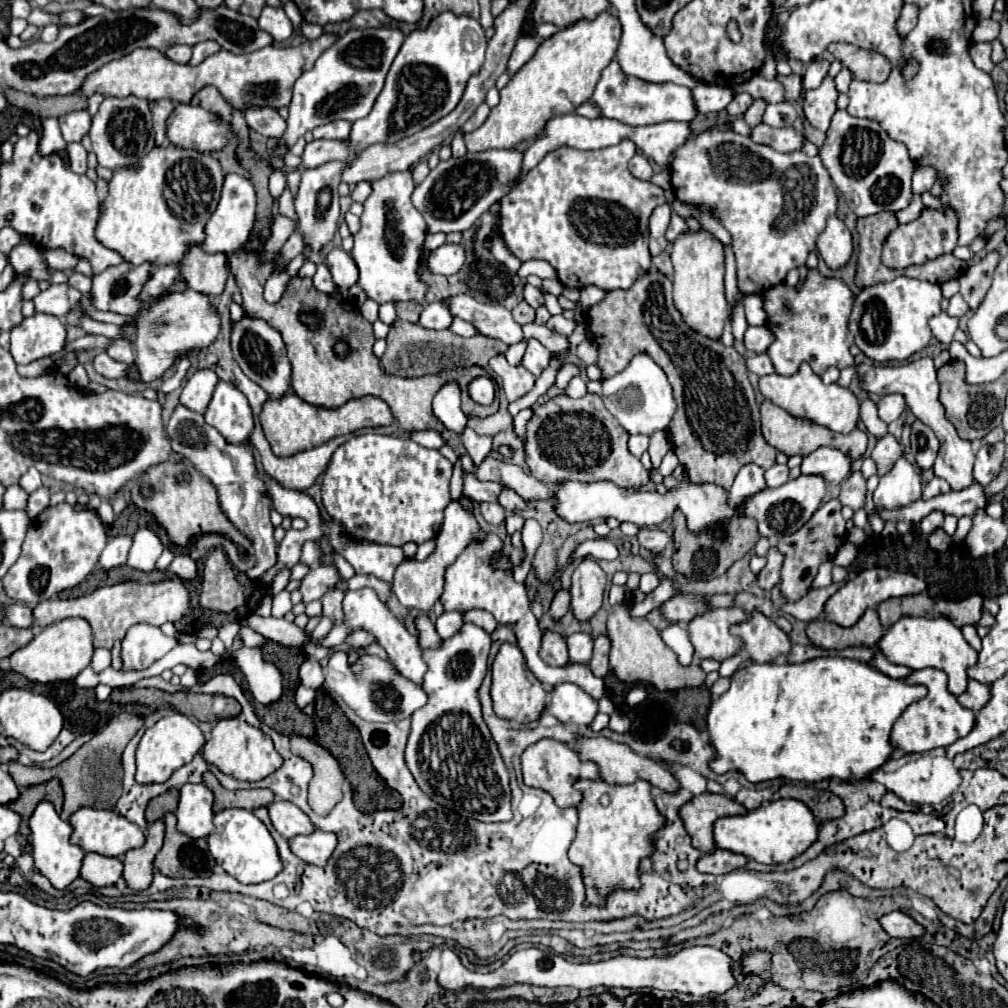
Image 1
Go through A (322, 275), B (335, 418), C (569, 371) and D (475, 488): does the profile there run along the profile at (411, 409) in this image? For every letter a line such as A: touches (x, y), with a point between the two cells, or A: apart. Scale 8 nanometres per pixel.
A: touches (317, 289)
B: touches (346, 402)
C: apart
D: apart

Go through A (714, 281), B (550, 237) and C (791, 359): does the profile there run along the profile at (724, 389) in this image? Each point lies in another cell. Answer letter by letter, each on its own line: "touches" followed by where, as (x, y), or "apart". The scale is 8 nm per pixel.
A: touches (684, 319)
B: touches (632, 284)
C: apart

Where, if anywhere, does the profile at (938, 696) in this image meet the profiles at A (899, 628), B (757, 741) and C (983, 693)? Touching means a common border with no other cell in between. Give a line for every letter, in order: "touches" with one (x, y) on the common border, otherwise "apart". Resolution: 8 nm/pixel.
A: touches (944, 673)
B: touches (906, 708)
C: touches (964, 706)

